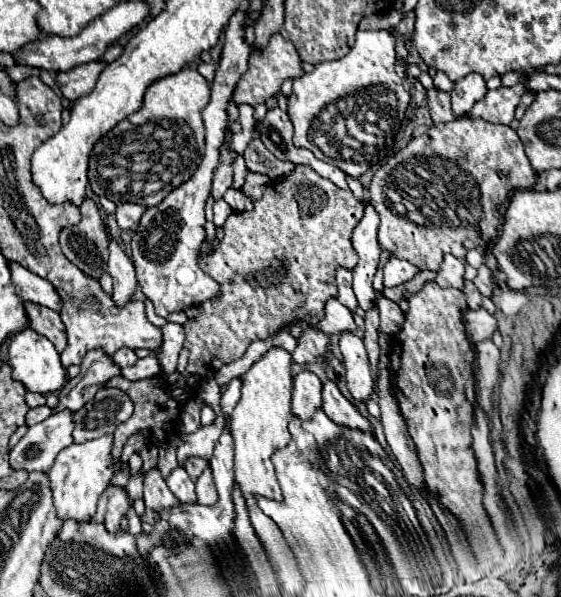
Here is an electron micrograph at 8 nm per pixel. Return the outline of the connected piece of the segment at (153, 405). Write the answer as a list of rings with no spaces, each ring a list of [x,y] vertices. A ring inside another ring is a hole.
[[[120,375],[120,377],[114,377],[112,381],[108,381],[106,387],[108,387],[108,385],[122,389],[122,391],[128,393],[130,399],[134,401],[134,413],[132,413],[132,417],[130,417],[128,421],[120,423],[118,429],[114,431],[114,441],[116,441],[114,453],[116,453],[116,457],[120,457],[126,439],[128,439],[132,433],[136,433],[138,429],[140,429],[140,431],[142,431],[142,429],[150,429],[150,431],[154,431],[154,429],[164,429],[166,433],[174,433],[174,431],[178,429],[178,411],[180,411],[178,405],[180,405],[180,403],[170,397],[170,391],[174,389],[174,385],[160,385],[156,379],[128,381],[128,379],[124,379],[122,375]]]

